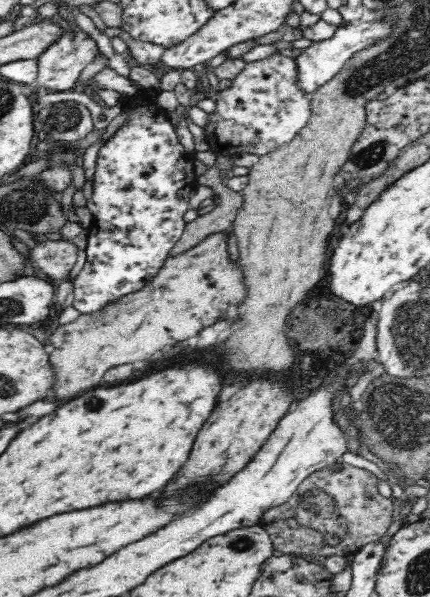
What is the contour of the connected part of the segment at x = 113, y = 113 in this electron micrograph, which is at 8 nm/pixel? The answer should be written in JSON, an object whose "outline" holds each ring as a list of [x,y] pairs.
{"outline":[[[75,89],[64,92],[47,92],[44,95],[34,96],[35,103],[41,106],[59,103],[61,101],[76,101],[88,107],[92,116],[92,125],[96,130],[105,130],[111,121],[123,111],[120,102],[108,110],[99,103],[96,96],[87,93],[83,89]]]}

